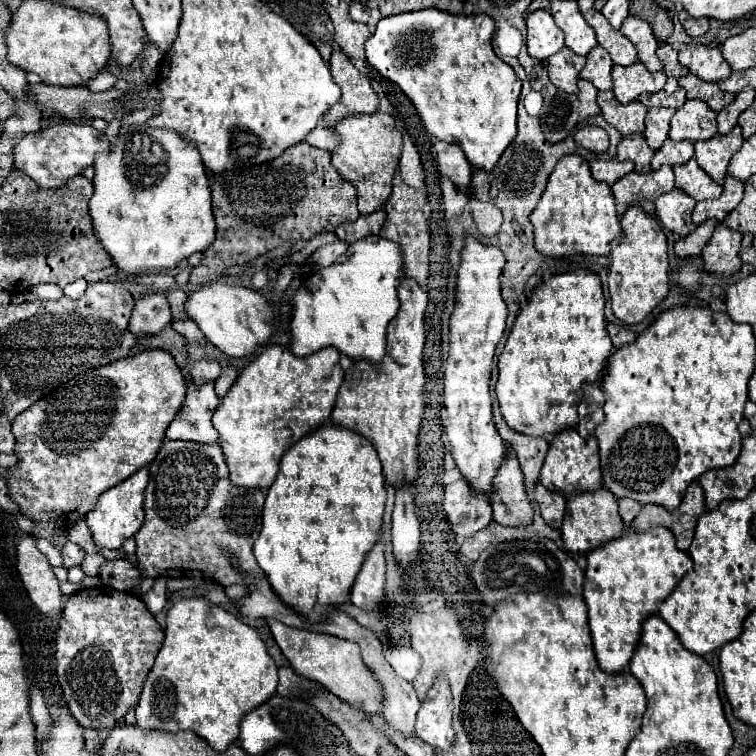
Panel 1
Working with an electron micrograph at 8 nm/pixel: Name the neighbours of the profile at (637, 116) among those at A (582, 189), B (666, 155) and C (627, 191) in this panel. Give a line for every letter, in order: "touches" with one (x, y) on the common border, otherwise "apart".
A: apart
B: apart
C: apart

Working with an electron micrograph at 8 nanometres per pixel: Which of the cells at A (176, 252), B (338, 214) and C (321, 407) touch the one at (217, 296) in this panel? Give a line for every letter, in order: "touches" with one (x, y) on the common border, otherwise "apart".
A: apart
B: touches (210, 283)
C: touches (258, 349)

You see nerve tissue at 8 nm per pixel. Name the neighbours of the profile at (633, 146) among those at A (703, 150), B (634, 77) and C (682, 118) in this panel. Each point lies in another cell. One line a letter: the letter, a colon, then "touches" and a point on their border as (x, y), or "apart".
A: apart
B: apart
C: apart

